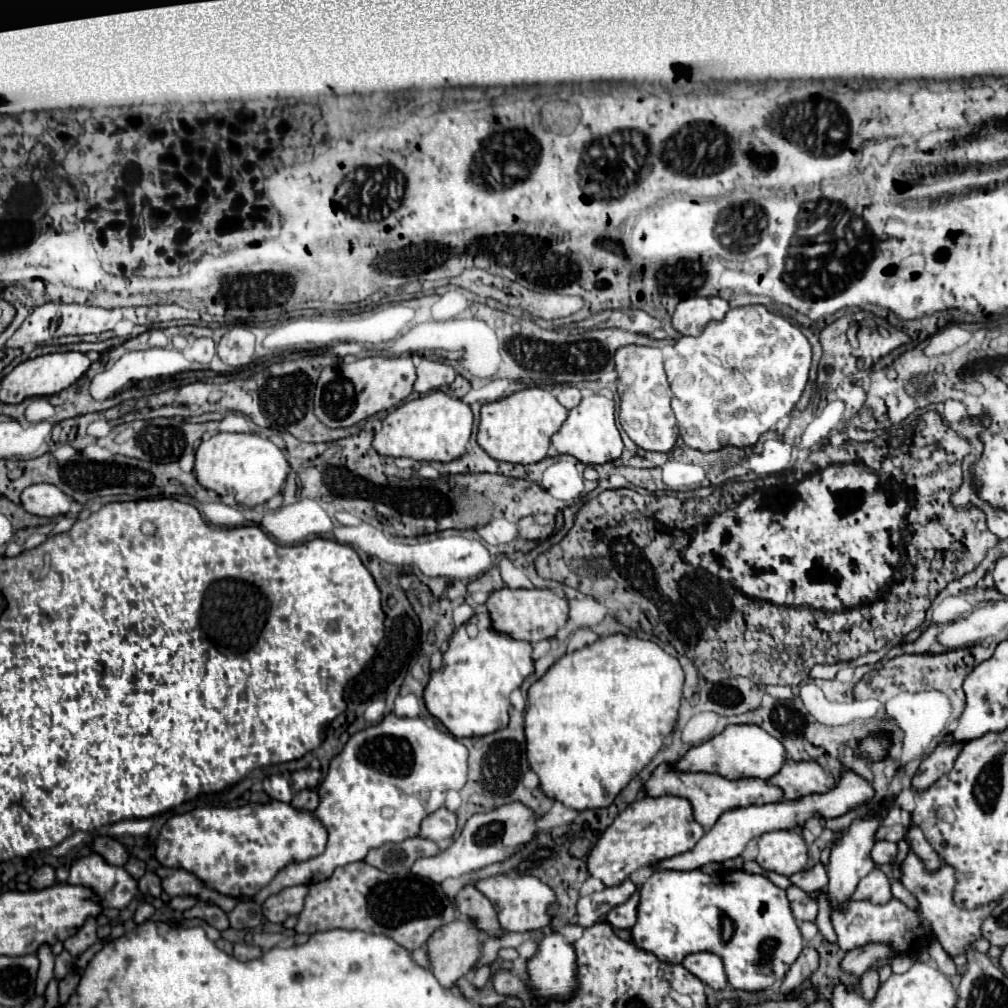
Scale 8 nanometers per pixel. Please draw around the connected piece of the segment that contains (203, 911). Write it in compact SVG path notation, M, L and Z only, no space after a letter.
M199 900L191 910L185 910L183 916L185 916L185 918L201 918L201 920L205 920L207 924L215 926L217 930L227 930L227 928L229 928L225 910L219 908L219 906L215 906L215 904L207 904L205 900Z

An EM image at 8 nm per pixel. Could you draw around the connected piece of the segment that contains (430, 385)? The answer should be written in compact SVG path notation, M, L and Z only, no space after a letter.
M423 358L421 364L417 366L417 382L415 382L415 390L417 392L429 392L429 390L437 390L445 384L451 384L455 380L457 372L453 366L439 362L439 360L427 360Z

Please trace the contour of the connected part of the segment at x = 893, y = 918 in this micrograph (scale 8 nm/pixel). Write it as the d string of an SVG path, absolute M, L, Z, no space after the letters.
M911 852L903 862L903 886L911 890L919 900L919 910L909 910L899 900L889 900L883 906L875 906L867 900L863 902L847 902L843 910L831 910L831 922L833 930L837 934L837 944L841 950L849 952L853 948L859 948L869 942L891 942L899 944L899 952L903 954L915 954L919 950L919 944L923 944L931 932L939 938L941 946L949 956L963 954L963 950L969 948L969 944L977 938L981 938L981 924L991 914L995 904L987 904L975 910L961 910L953 902L953 890L955 890L955 870L947 864L943 864L937 872L927 872L923 868L923 862Z

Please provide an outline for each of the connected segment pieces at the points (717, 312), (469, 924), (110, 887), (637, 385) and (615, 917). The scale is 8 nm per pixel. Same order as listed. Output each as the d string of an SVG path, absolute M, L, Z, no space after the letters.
M687 298L673 314L673 328L683 336L699 336L711 320L723 320L727 312L729 302L723 298Z
M453 920L451 924L445 924L443 928L435 930L431 934L431 940L427 940L427 952L429 952L429 960L431 960L431 972L435 974L435 978L445 986L451 988L455 986L457 978L467 974L477 958L481 956L481 942L479 942L479 928L475 926L473 920Z
M99 854L79 858L71 866L67 882L89 888L99 896L99 904L105 908L123 908L133 898L141 896L137 882L127 874L127 870L107 864Z
M623 346L615 354L617 368L617 392L621 396L619 420L629 438L643 450L669 452L679 436L677 420L671 410L671 386L663 370L663 354L659 348L649 346Z
M639 890L623 904L611 908L611 912L607 914L607 920L613 928L631 928L631 924L635 924L635 908L639 902Z

